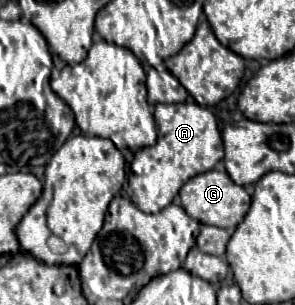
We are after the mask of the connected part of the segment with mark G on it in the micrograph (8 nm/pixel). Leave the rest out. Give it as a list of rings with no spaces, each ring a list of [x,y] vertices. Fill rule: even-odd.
[[[210,170],[210,172],[190,178],[180,188],[180,202],[182,202],[182,208],[200,224],[220,226],[228,232],[232,232],[236,228],[236,224],[240,224],[240,220],[244,220],[244,216],[250,208],[250,196],[246,194],[246,190],[242,186],[234,184],[226,172],[218,172],[218,170]]]

